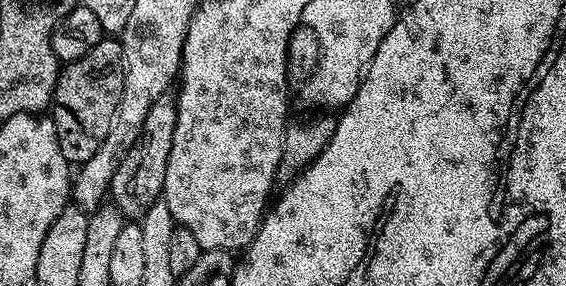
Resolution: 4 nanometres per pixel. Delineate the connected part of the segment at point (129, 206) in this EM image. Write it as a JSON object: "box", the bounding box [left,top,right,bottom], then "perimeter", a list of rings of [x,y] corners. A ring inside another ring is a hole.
{"box":[109,95,177,218],"perimeter":[[[170,95],[162,96],[145,114],[145,122],[137,142],[125,154],[109,193],[116,208],[127,218],[141,218],[152,204],[162,197],[165,186],[165,166],[169,166],[169,150],[173,150],[173,132],[177,126],[177,103]]]}

